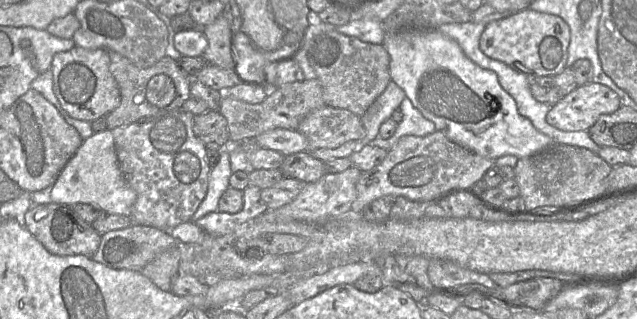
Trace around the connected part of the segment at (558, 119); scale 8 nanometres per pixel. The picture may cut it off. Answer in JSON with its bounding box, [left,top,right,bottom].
[546,81,621,131]

